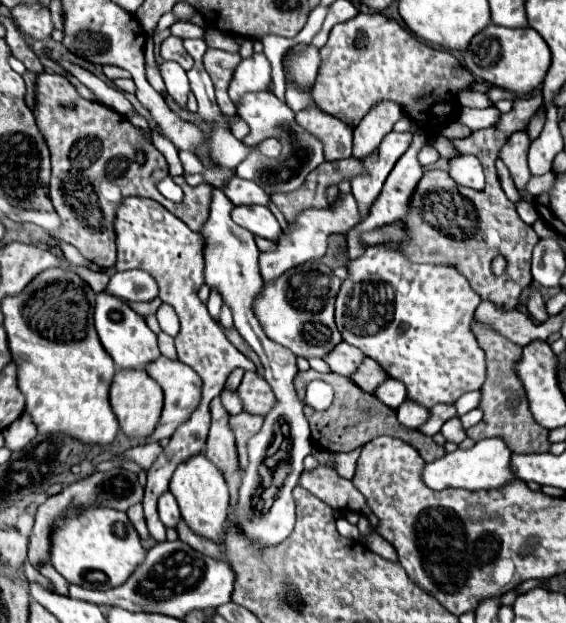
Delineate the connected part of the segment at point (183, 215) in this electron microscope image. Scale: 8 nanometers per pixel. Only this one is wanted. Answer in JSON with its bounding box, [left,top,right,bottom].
[34,72,214,268]

